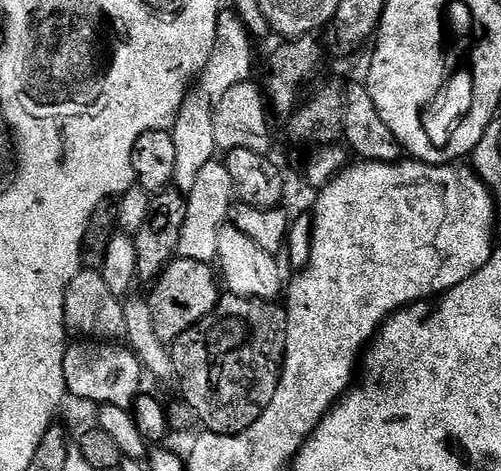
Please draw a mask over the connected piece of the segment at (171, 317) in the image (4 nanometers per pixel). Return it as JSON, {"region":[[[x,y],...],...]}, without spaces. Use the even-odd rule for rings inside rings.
{"region":[[[176,258],[168,263],[164,267],[164,271],[156,277],[154,281],[156,289],[149,295],[147,294],[146,301],[153,318],[154,332],[163,341],[175,340],[188,329],[189,322],[195,321],[201,316],[207,316],[220,301],[222,288],[214,272],[214,277],[212,277],[210,269],[212,268],[207,263]],[[196,280],[204,280],[204,284],[199,284]]]}

